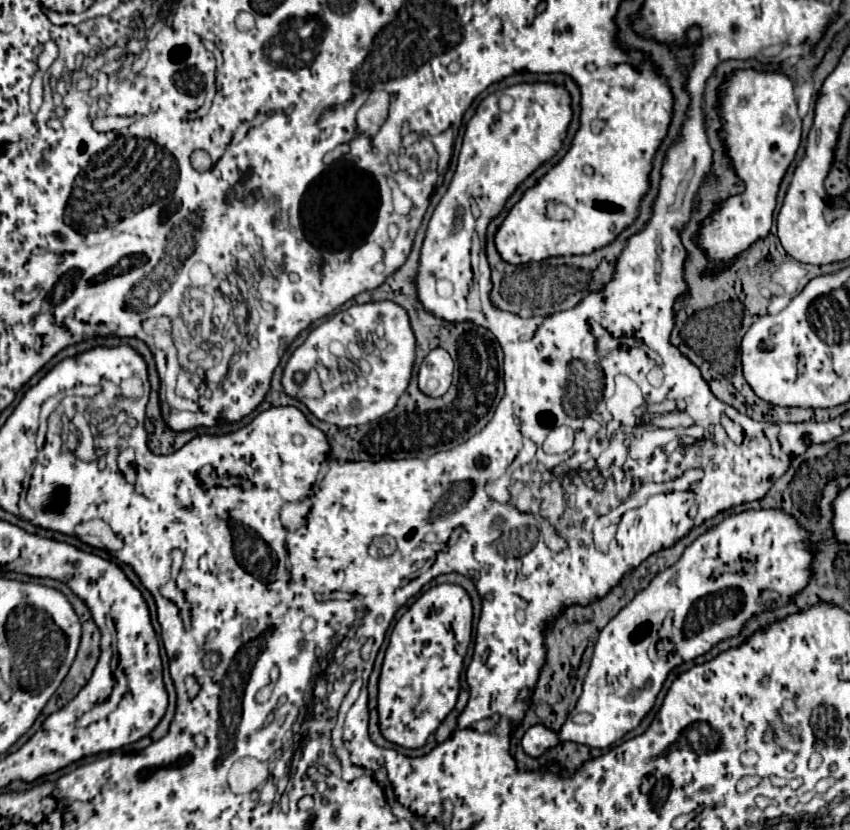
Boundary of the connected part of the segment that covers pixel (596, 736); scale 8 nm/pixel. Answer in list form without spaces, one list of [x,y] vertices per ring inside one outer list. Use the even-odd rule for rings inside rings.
[[[746,509],[742,513],[728,515],[718,525],[710,527],[684,549],[682,557],[672,567],[658,573],[658,577],[654,577],[654,581],[650,581],[650,585],[602,629],[578,705],[560,727],[560,731],[554,731],[546,725],[532,725],[522,737],[524,753],[530,757],[540,757],[548,749],[566,741],[594,749],[608,749],[620,741],[628,731],[634,731],[652,711],[670,671],[686,661],[686,651],[710,651],[720,641],[740,635],[740,631],[754,615],[764,613],[766,609],[784,607],[794,595],[804,591],[812,575],[800,571],[806,571],[808,563],[812,561],[812,551],[814,545],[810,543],[806,529],[796,521],[794,515],[786,513],[784,509]],[[730,589],[762,589],[762,593],[758,593],[758,605],[754,605],[754,601],[750,601],[750,605],[736,605],[736,613],[730,617]],[[582,713],[592,715],[592,719],[588,723],[576,723],[576,715]]]

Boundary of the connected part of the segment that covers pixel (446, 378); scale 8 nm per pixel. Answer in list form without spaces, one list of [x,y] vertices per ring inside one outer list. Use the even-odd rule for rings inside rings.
[[[432,349],[418,371],[418,387],[428,397],[442,397],[451,386],[454,361],[444,349]]]

